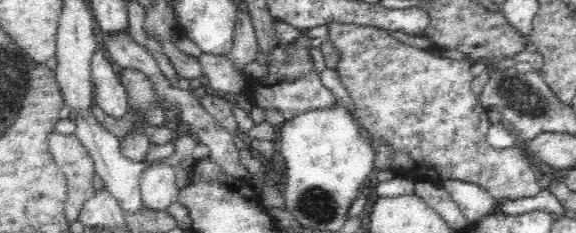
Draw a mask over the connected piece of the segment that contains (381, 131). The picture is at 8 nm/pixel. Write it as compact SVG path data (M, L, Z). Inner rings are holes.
M333 21L327 25L327 30L327 36L324 40L332 42L339 51L340 58L335 70L338 72L343 86L348 90L349 96L353 101L354 116L358 118L363 133L374 150L377 150L377 146L380 144L389 144L390 150L393 152L391 166L389 166L389 168L393 169L397 176L409 178L413 181L417 181L418 179L428 180L440 185L444 181L451 180L473 183L473 185L485 188L487 193L495 199L497 203L504 202L505 200L518 200L519 198L533 198L533 196L537 196L539 192L542 192L543 189L539 186L538 182L539 174L530 164L529 160L523 156L523 149L513 147L497 150L486 141L486 134L488 133L488 128L491 126L491 122L489 121L489 117L487 117L486 108L481 106L481 103L477 102L477 98L473 96L473 91L471 90L471 82L473 82L474 78L469 72L473 64L471 60L463 59L456 61L447 57L441 57L438 51L413 47L395 39L391 35L391 31L374 26L359 26Z

